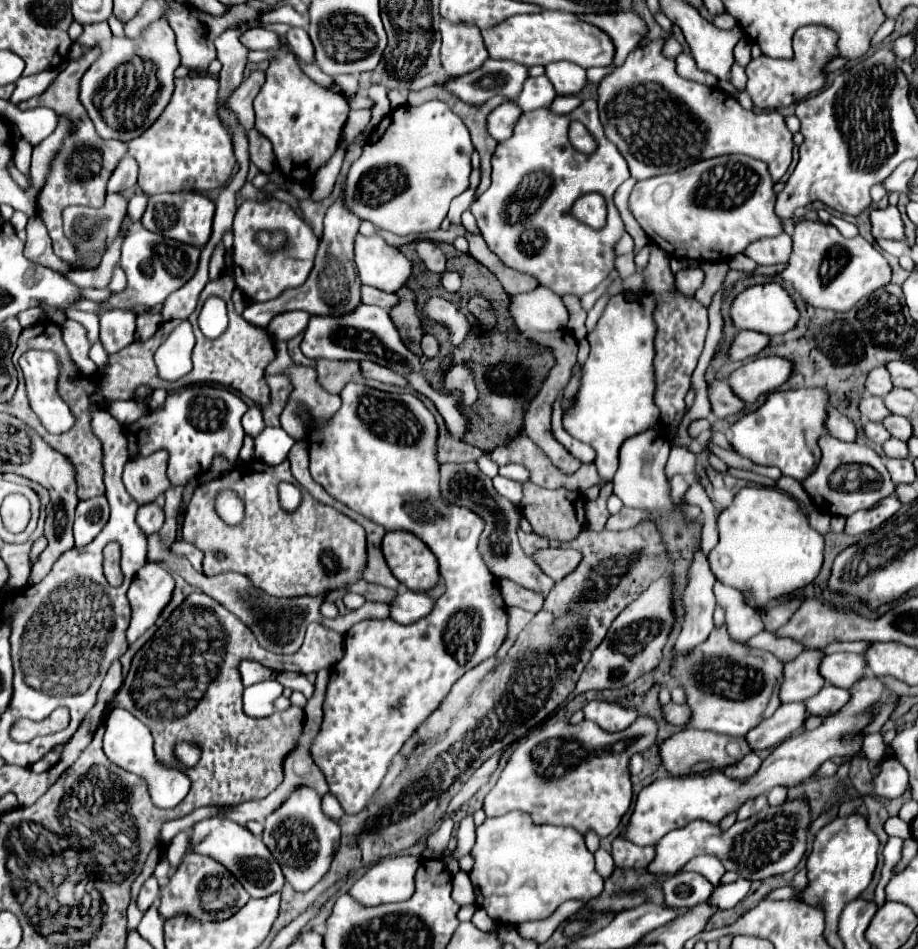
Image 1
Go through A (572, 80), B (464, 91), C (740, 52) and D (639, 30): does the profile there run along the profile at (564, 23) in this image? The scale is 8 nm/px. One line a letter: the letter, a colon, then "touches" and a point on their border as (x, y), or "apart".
A: touches (567, 60)
B: touches (509, 60)
C: apart
D: touches (605, 32)

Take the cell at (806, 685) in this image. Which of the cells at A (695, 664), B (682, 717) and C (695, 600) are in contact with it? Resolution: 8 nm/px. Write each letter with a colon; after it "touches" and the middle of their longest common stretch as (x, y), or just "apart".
A: touches (781, 684)
B: apart
C: apart

